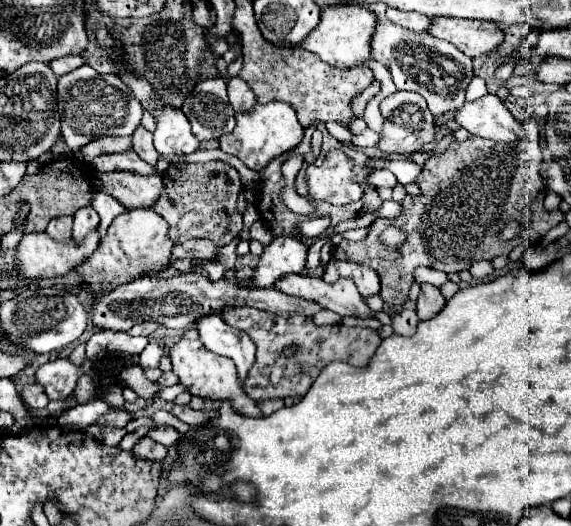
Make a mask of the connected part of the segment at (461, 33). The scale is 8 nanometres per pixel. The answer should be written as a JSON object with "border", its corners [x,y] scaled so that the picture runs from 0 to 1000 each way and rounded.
{"border":[[[762,32],[751,63],[765,74],[793,82],[804,97],[821,108],[842,108],[860,101],[881,82],[884,63],[863,40],[835,36],[797,36],[797,32]]]}

